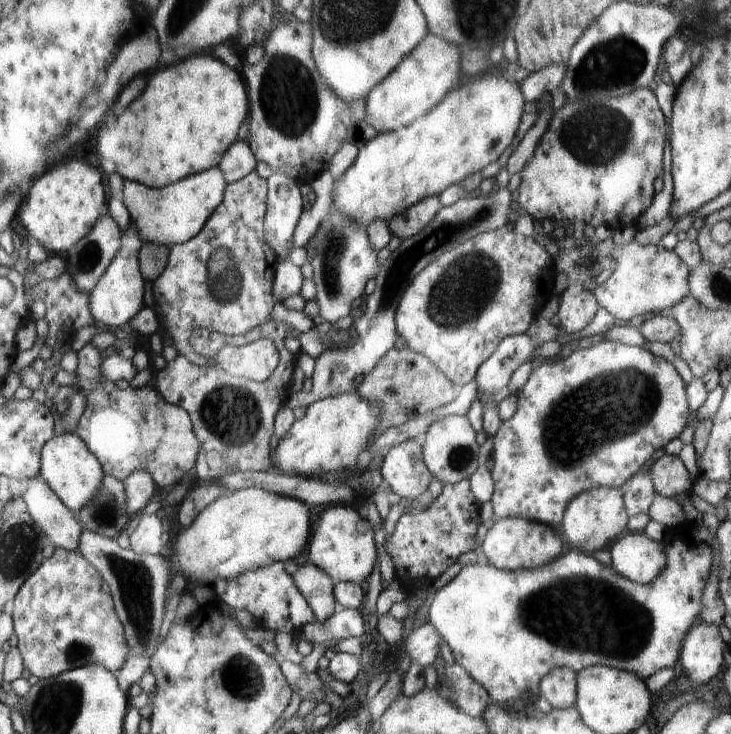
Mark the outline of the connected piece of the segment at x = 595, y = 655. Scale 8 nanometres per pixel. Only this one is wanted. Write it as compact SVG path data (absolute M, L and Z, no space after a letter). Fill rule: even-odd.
M691 522L683 523L680 527L670 530L662 543L664 545L664 552L666 552L666 568L664 568L664 572L660 574L659 578L646 585L632 582L630 579L618 574L612 565L604 565L594 559L592 555L575 551L571 551L562 557L560 556L551 564L544 564L540 568L524 568L512 571L496 568L496 566L490 563L486 564L486 566L480 566L478 563L468 564L462 567L452 581L448 582L446 586L442 586L436 592L436 596L434 596L434 600L432 600L430 608L428 608L428 617L426 619L442 634L442 638L450 646L456 662L466 670L467 674L472 677L472 680L475 680L486 689L488 696L490 696L494 703L506 704L506 702L512 702L512 700L518 700L518 704L524 704L525 706L536 703L540 697L540 679L555 668L566 667L574 672L578 672L583 668L594 665L606 665L610 668L632 672L640 680L646 680L654 672L658 672L658 670L663 668L674 668L676 665L677 659L680 657L678 654L682 648L684 637L688 634L691 626L694 626L694 623L700 620L702 593L710 577L714 560L712 536L704 522L702 525L696 525Z

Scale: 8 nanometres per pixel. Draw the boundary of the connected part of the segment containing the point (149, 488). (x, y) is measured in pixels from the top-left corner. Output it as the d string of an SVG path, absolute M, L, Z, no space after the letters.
M136 470L123 482L124 492L126 492L126 510L133 517L143 512L158 489L148 470Z

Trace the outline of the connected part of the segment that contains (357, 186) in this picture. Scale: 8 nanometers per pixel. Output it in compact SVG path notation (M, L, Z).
M487 71L482 78L466 82L446 94L438 106L414 120L410 126L398 132L378 133L359 149L356 160L346 170L346 174L335 181L333 206L344 212L350 220L356 220L367 228L374 220L388 222L390 218L406 212L410 206L429 196L439 197L446 188L461 183L467 176L496 162L516 137L524 112L525 102L518 86L519 83Z

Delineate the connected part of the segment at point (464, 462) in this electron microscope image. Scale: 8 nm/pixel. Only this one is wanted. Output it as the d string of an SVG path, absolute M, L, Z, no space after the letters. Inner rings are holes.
M440 416L430 424L425 435L426 440L422 446L424 464L438 482L451 485L472 476L478 466L479 445L476 441L476 432L467 416Z

